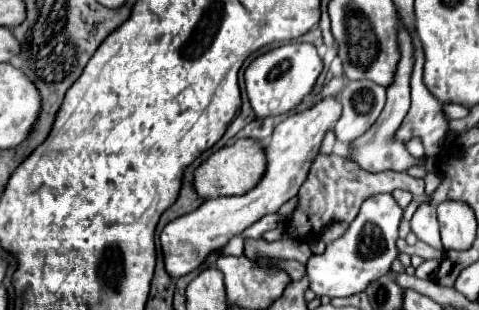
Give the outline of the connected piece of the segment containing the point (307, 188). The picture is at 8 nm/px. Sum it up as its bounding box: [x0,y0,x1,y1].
[291,153,425,241]

